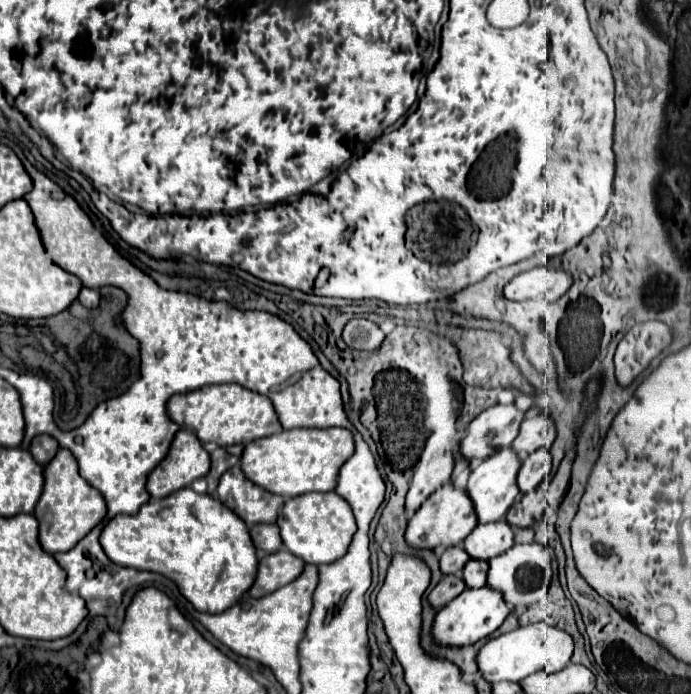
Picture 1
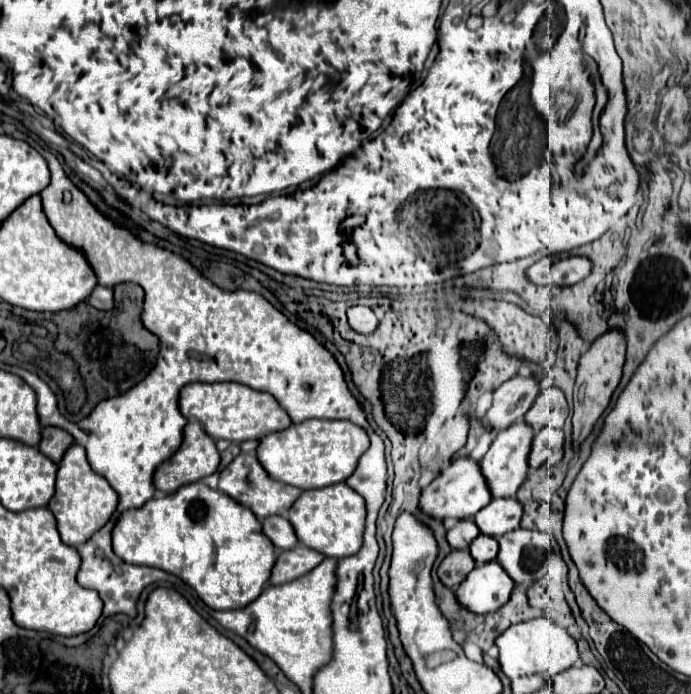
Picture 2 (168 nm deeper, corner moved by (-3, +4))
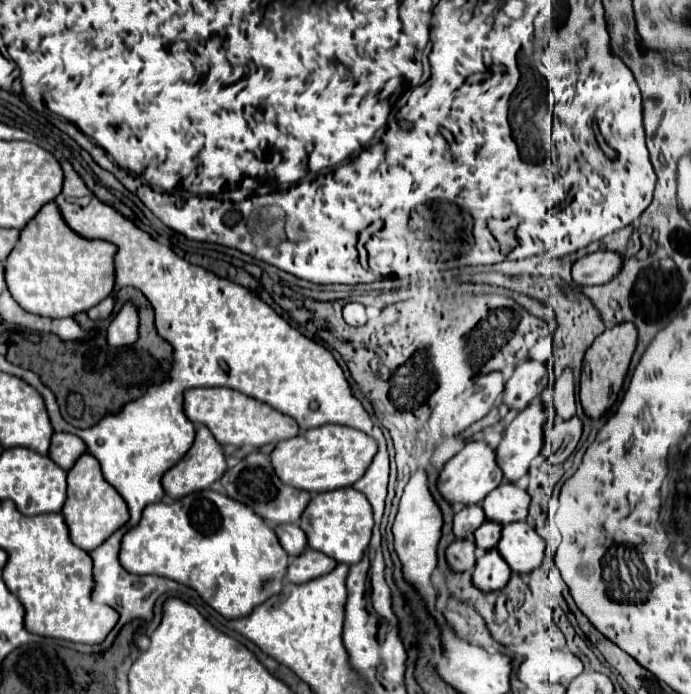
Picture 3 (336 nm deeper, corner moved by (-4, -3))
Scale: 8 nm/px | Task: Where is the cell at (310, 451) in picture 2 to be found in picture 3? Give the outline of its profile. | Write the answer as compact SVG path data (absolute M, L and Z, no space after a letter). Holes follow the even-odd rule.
M318 426L300 432L296 438L280 442L272 452L272 466L284 484L312 494L352 486L368 470L378 444L372 436L348 426Z

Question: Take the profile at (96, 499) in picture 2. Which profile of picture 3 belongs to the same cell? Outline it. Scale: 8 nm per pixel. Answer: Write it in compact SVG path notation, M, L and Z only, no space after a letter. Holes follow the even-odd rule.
M92 454L80 456L68 472L68 498L62 508L62 514L70 528L72 542L86 552L98 548L104 540L108 540L118 528L122 528L130 520L124 498L116 492L114 486L106 482L100 470L100 462Z

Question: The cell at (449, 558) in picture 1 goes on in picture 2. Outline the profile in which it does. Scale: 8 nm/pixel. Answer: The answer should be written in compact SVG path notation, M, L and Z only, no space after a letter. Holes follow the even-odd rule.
M473 519L469 521L459 521L455 523L455 527L447 533L447 541L451 545L451 549L469 549L471 541L479 535L477 525L473 523Z

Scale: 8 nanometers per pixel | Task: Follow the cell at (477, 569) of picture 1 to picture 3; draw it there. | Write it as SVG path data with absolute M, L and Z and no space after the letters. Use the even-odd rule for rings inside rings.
M486 520L486 522L474 532L474 536L476 536L476 546L478 546L480 550L494 548L494 546L498 544L498 540L500 540L500 530L502 530L500 524L494 524L494 522L488 522L488 520Z

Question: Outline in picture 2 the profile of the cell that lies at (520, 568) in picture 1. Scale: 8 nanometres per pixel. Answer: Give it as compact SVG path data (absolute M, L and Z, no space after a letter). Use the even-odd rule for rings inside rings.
M515 529L499 537L497 541L499 541L497 563L507 571L507 575L517 585L535 583L535 573L539 571L547 553L551 551L549 535L541 531Z

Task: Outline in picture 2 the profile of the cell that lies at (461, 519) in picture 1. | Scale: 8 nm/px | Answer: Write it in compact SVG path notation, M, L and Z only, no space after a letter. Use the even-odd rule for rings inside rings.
M459 457L459 459L451 461L451 465L445 467L423 489L421 499L419 499L419 509L423 515L439 519L439 521L445 521L445 519L463 521L463 519L473 519L483 509L483 505L489 505L489 501L491 501L491 493L489 493L489 487L485 483L481 471L479 471L479 463Z

